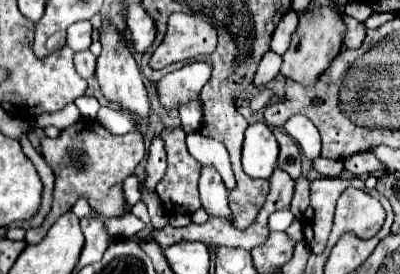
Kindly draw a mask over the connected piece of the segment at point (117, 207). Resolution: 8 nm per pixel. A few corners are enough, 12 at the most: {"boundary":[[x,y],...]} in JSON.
{"boundary":[[80,118],[40,138],[54,200],[26,242],[84,198],[126,212],[122,182],[144,160],[138,132],[114,136]]}

